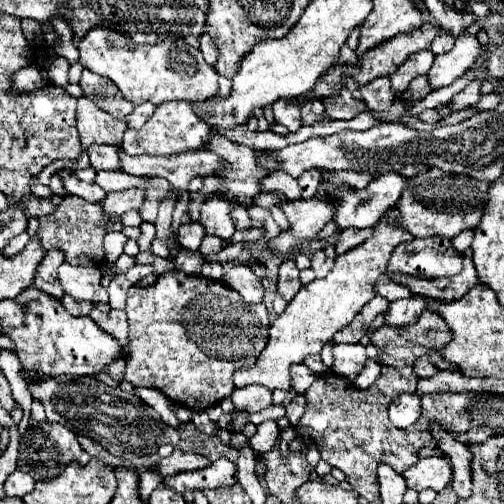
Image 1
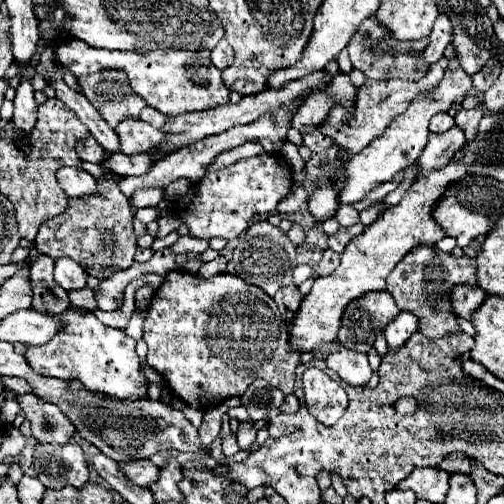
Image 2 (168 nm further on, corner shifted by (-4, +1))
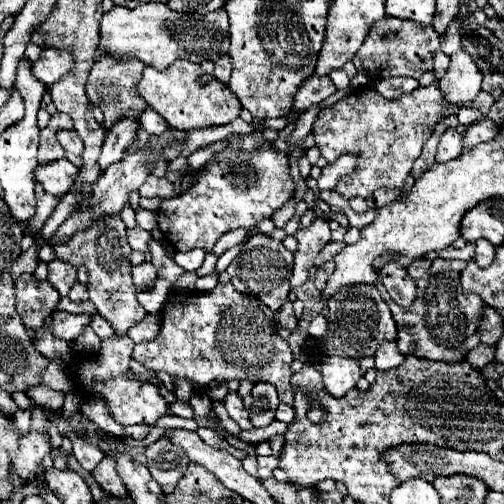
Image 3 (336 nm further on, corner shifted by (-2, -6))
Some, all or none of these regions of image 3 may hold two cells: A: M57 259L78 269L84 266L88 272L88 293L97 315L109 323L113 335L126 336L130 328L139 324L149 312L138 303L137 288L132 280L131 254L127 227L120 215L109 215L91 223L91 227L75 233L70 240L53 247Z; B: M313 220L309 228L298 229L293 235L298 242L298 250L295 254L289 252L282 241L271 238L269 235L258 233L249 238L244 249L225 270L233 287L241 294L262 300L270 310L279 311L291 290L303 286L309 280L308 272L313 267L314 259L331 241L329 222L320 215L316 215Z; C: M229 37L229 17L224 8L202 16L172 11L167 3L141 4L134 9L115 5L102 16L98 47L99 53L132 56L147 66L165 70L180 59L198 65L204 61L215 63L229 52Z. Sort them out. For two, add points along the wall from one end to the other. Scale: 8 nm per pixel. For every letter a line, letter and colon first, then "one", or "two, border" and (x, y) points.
A: one
B: two, border (293, 254), (292, 270), (288, 281), (291, 289)
C: one

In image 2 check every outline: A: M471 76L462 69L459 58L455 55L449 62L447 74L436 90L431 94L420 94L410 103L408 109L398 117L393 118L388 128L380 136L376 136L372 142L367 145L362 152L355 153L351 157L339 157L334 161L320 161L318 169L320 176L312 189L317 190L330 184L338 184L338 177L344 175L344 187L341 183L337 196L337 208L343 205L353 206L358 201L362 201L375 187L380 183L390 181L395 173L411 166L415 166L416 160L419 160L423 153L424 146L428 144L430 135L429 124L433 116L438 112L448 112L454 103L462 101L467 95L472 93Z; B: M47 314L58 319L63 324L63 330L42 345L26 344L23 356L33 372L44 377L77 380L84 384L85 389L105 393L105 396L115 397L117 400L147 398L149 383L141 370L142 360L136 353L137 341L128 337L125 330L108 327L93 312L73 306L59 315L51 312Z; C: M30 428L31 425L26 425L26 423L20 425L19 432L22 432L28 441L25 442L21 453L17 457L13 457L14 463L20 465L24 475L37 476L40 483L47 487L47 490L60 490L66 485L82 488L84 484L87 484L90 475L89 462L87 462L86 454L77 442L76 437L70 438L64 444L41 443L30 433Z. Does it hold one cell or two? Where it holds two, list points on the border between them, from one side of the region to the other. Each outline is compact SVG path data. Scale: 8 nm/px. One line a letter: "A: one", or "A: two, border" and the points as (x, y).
A: one
B: one
C: two, border (39, 442), (32, 451), (32, 468), (37, 475)

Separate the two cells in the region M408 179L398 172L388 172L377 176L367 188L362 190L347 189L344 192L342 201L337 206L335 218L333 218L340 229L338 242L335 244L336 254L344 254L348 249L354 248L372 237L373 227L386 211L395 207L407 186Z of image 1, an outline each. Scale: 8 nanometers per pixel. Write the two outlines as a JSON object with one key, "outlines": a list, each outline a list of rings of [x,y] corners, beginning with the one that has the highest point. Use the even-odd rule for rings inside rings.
{"outlines":[[[[388,172],[377,176],[367,188],[347,189],[337,206],[333,221],[339,229],[373,228],[386,211],[395,207],[408,179],[398,172]]],[[[349,227],[339,231],[338,242],[335,244],[335,251],[338,255],[344,254],[348,249],[362,244],[366,239],[371,238],[373,234],[373,228],[358,229]]]]}

